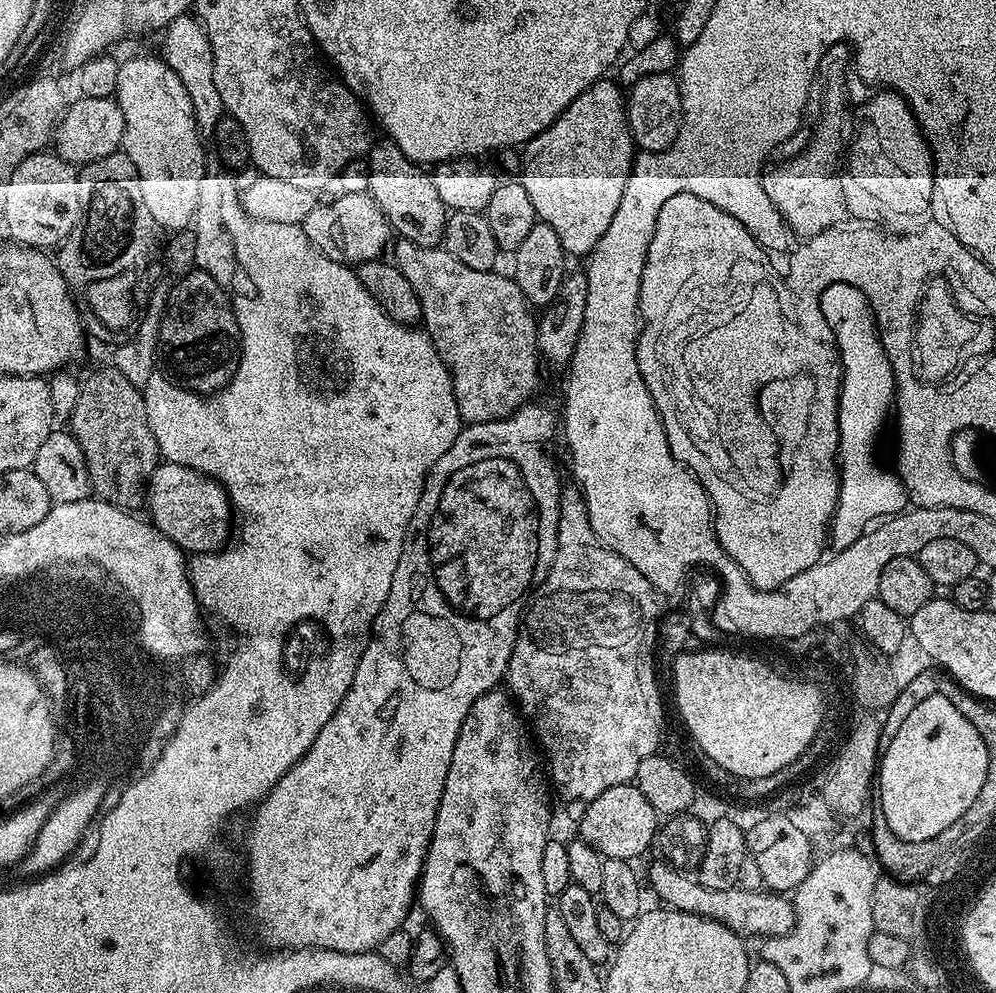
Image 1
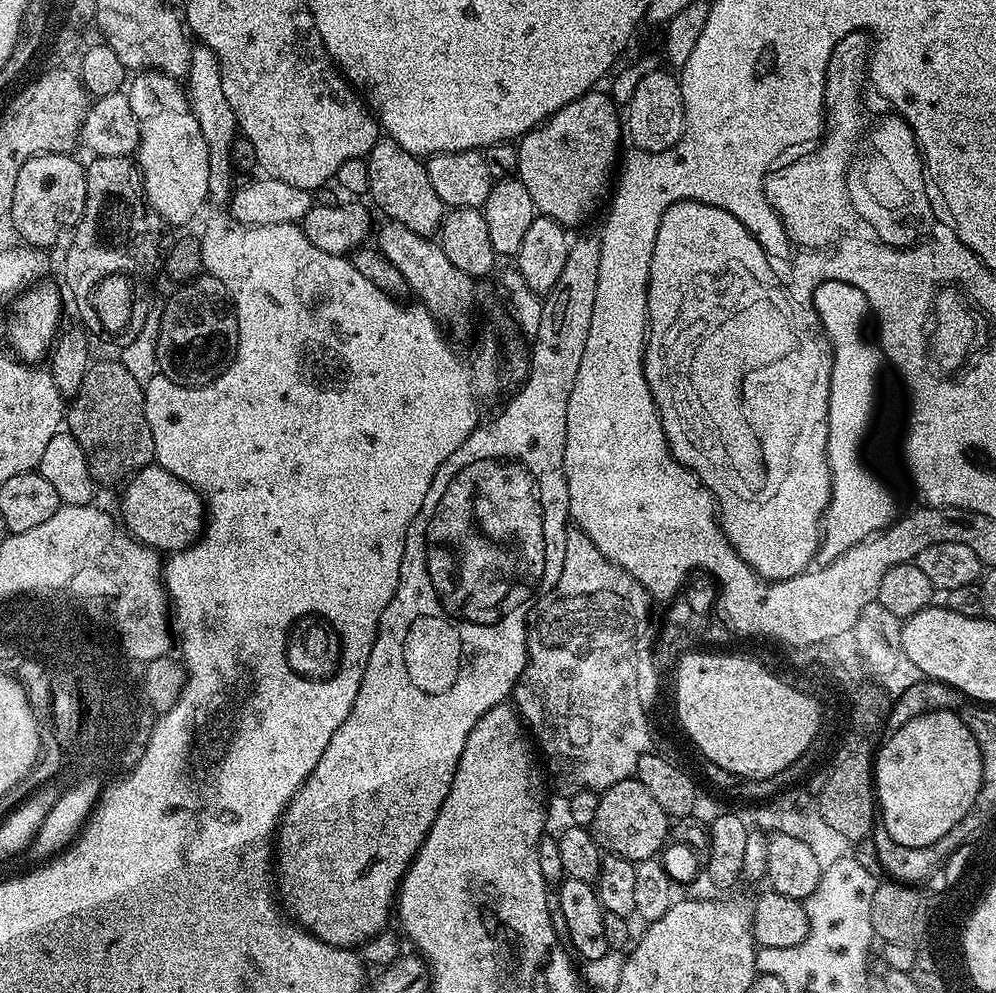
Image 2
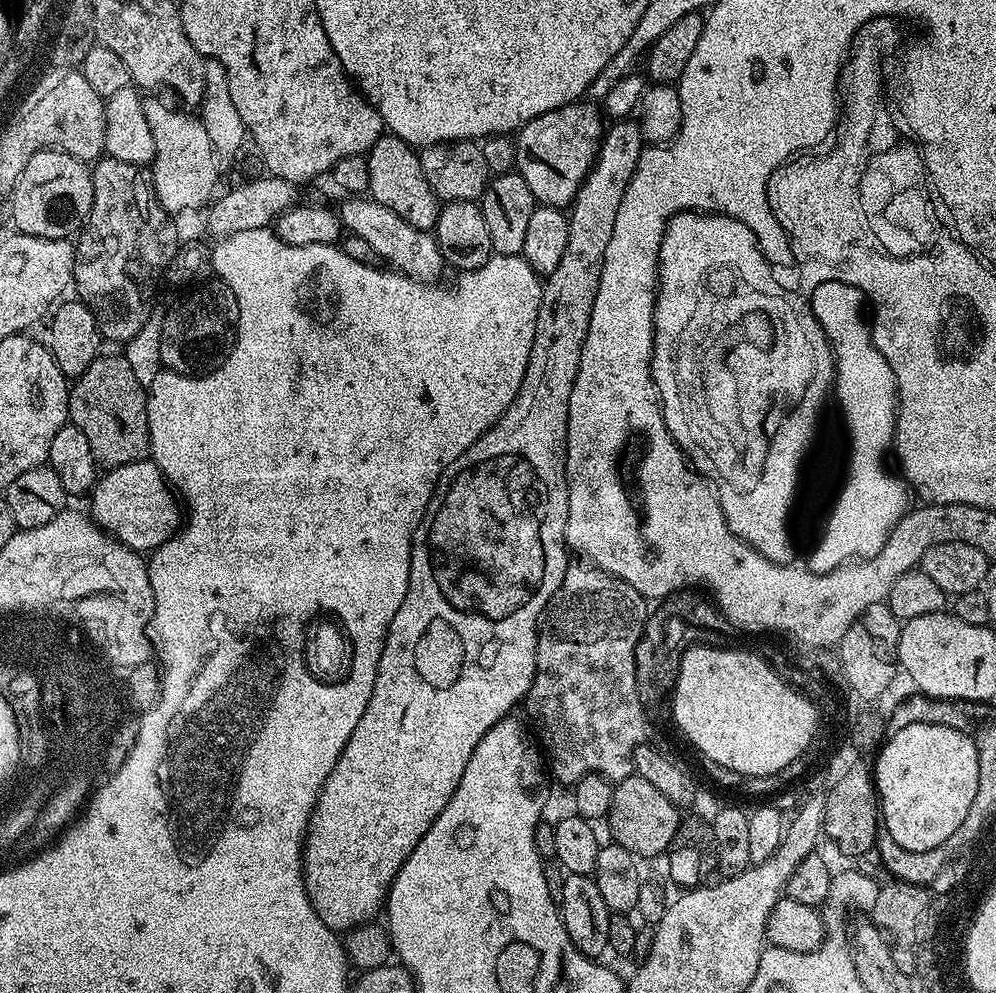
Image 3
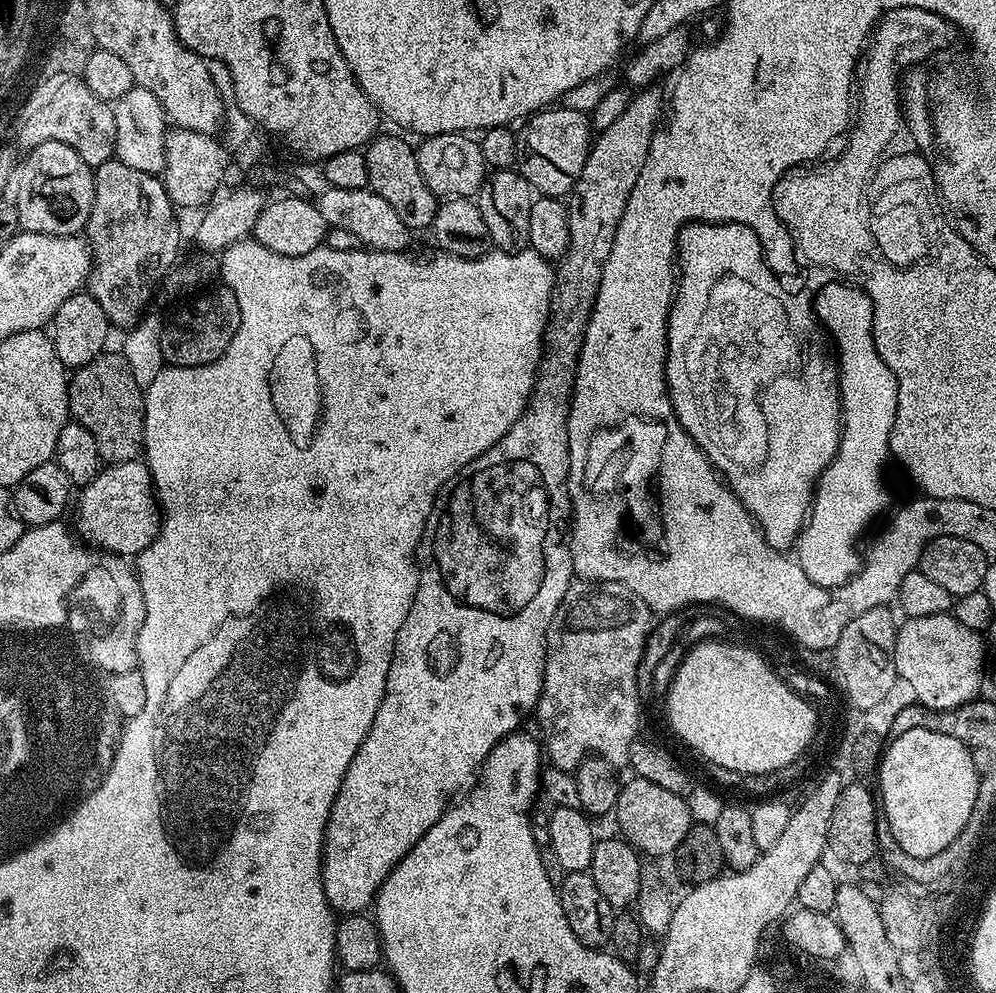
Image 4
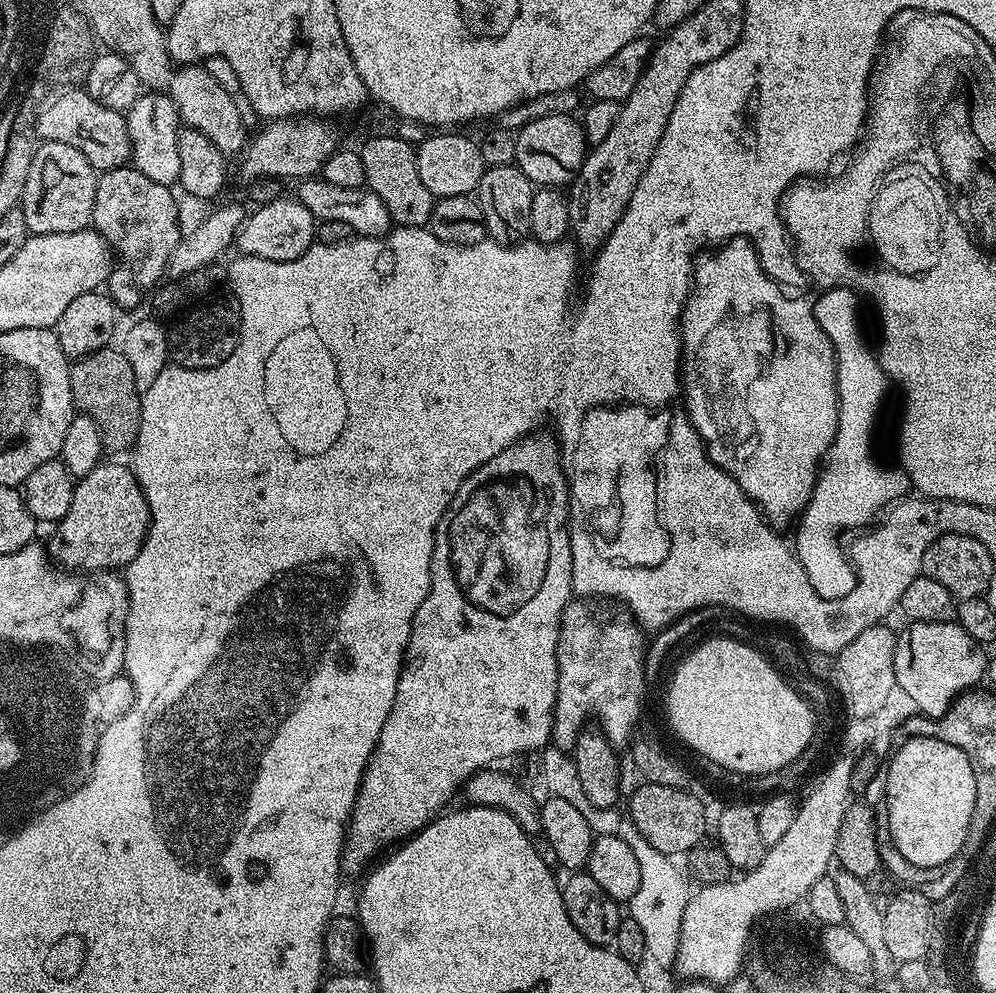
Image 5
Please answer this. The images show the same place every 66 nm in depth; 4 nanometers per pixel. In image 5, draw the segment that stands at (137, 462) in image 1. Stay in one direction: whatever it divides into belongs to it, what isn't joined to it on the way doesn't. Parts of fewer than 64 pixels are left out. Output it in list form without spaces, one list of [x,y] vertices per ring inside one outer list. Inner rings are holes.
[[[109,346],[98,350],[89,356],[79,357],[70,368],[70,390],[72,391],[73,405],[83,415],[94,418],[98,422],[98,430],[102,434],[102,442],[109,453],[127,453],[133,447],[138,438],[138,426],[140,425],[140,397],[142,395],[134,382],[134,370],[130,370],[130,362],[124,356],[123,351]]]

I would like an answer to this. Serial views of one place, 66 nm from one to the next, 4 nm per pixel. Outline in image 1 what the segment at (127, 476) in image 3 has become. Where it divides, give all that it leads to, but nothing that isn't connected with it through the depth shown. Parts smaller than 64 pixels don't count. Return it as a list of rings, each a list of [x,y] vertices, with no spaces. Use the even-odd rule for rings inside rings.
[[[161,462],[148,479],[146,508],[147,504],[147,515],[152,527],[185,553],[214,552],[229,543],[230,497],[224,487],[211,476],[203,476],[201,472],[186,466]]]

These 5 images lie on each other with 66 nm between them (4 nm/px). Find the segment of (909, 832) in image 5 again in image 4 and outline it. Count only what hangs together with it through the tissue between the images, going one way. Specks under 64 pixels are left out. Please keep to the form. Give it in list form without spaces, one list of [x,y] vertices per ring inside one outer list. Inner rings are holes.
[[[937,727],[907,730],[901,736],[891,737],[890,743],[883,749],[879,761],[879,778],[878,800],[882,805],[882,819],[890,822],[890,830],[894,838],[898,838],[898,846],[902,846],[902,850],[911,856],[933,856],[948,852],[953,847],[954,838],[958,838],[958,834],[962,834],[970,822],[975,796],[978,794],[979,774],[970,749],[958,742],[958,738],[940,734]]]

